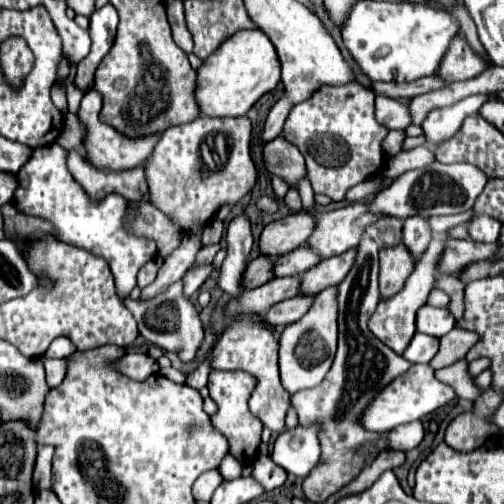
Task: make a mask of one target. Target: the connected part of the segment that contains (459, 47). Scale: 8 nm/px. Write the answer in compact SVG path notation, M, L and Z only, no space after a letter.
M454 37L444 59L440 61L440 69L436 75L440 79L454 83L454 81L464 81L480 75L486 69L486 63L482 57L478 57L470 45L462 37Z

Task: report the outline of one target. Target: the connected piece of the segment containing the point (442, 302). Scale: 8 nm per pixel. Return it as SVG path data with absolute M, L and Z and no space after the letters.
M432 289L430 295L428 295L428 301L426 301L426 303L432 305L432 307L448 307L450 297L448 297L444 291L440 291L440 289Z

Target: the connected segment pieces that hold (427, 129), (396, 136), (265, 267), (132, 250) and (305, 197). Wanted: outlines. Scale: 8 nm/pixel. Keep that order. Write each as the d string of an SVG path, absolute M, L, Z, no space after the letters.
M470 95L456 105L436 109L434 113L428 113L426 121L422 123L426 145L428 147L438 147L446 143L448 139L454 137L454 133L460 129L462 121L468 115L476 115L480 107L490 99L490 95Z
M390 131L386 137L384 137L384 143L382 143L382 151L386 157L392 157L396 153L400 153L402 149L402 141L404 141L404 131Z
M260 255L252 261L248 261L248 265L244 269L244 277L242 277L242 287L256 289L270 279L272 279L272 261L268 257Z
M56 143L34 149L30 161L18 171L18 181L20 185L12 201L18 211L50 219L56 227L56 239L108 259L110 271L116 279L116 293L120 299L130 295L130 291L136 287L138 269L156 257L156 245L152 245L152 241L144 241L144 237L132 237L126 233L124 221L126 213L130 213L128 201L120 195L108 195L104 201L92 203L86 191L66 171L66 151Z
M304 179L300 181L298 185L298 193L302 197L302 205L304 205L304 213L312 215L314 219L314 231L312 235L308 237L306 241L306 247L310 247L314 253L318 253L322 259L328 259L328 257L334 257L334 255L340 255L352 247L358 245L360 237L362 237L362 231L364 231L364 225L372 223L372 221L378 221L382 215L374 215L374 213L368 213L368 203L354 203L354 205L346 205L346 207L340 207L338 211L320 211L316 209L316 201L314 201L314 191L310 187L310 181Z

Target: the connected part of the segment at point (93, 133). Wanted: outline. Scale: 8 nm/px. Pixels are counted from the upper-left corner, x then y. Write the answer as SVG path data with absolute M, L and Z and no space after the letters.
M94 89L82 97L82 103L78 109L78 119L86 131L84 143L82 143L84 145L84 159L100 171L126 171L126 169L140 167L148 159L148 155L152 153L160 135L158 137L144 137L144 141L128 141L128 137L120 137L120 133L110 129L109 125L100 123L100 119L98 119L100 107L102 107L102 97Z

